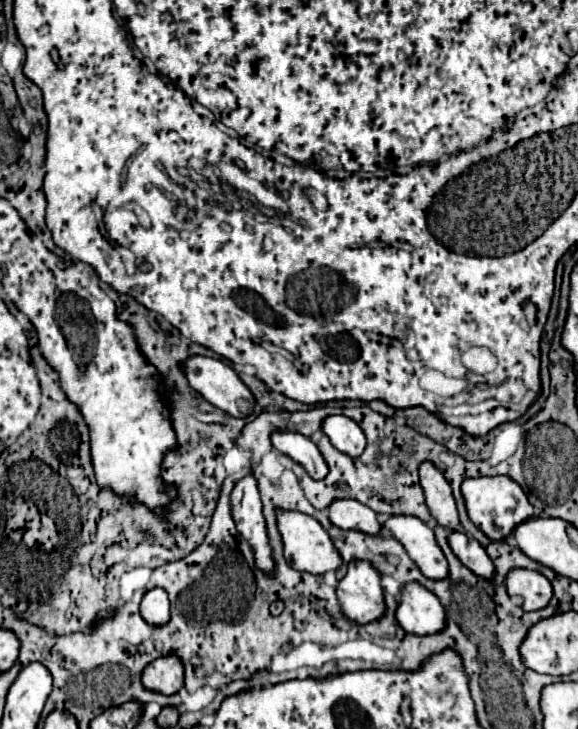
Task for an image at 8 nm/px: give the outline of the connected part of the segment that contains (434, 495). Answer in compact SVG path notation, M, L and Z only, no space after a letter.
M422 462L418 470L420 470L420 486L424 490L426 504L430 508L432 518L448 530L458 530L460 522L458 522L456 502L450 484L432 462Z

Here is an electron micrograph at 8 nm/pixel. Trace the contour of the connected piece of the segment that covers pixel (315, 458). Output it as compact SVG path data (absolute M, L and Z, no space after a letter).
M274 430L270 438L272 438L272 446L276 450L290 456L294 462L302 464L312 478L320 480L328 474L326 462L322 458L318 446L308 436L304 436L300 432L294 434L290 430Z

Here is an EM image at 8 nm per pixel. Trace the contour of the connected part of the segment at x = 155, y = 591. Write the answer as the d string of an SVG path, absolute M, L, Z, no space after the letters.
M152 588L140 602L140 614L148 624L164 624L170 618L168 594L162 588Z

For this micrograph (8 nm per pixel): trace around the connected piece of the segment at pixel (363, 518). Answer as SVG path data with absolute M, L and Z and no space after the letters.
M334 500L330 506L330 522L342 530L360 530L364 534L378 534L380 532L380 522L376 520L376 512L370 510L368 506L360 504L358 500Z

